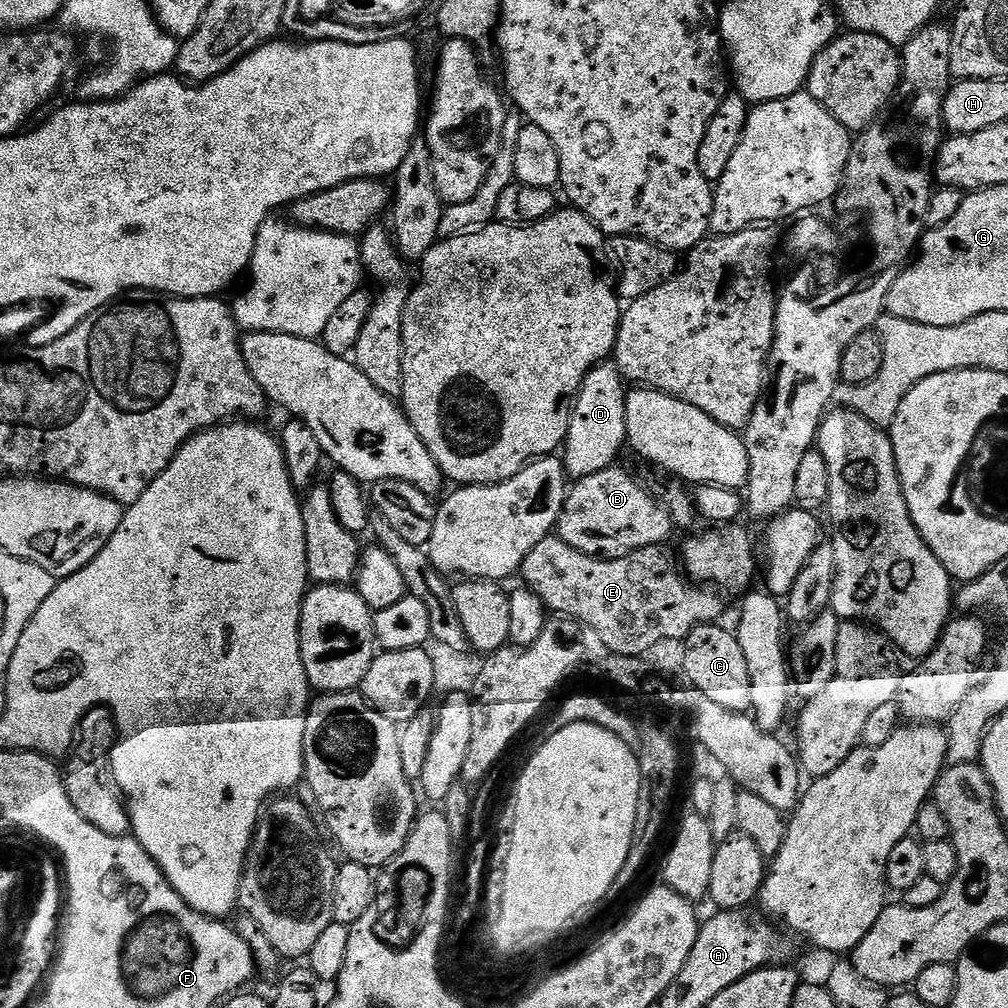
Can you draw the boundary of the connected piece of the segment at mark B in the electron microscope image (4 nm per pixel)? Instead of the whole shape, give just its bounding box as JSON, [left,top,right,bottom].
[558,466,674,560]

